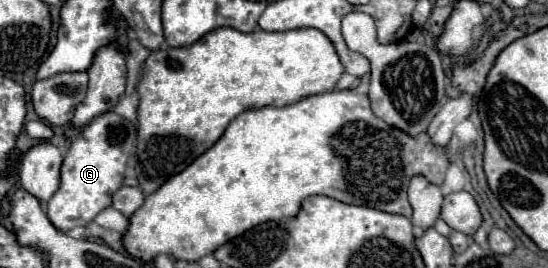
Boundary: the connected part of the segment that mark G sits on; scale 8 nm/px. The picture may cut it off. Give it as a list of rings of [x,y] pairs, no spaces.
[[[114,111],[92,119],[72,141],[60,175],[60,187],[46,203],[46,215],[60,231],[70,231],[76,225],[88,225],[102,209],[110,207],[112,195],[122,187],[128,155],[134,149],[136,127],[132,121]]]

